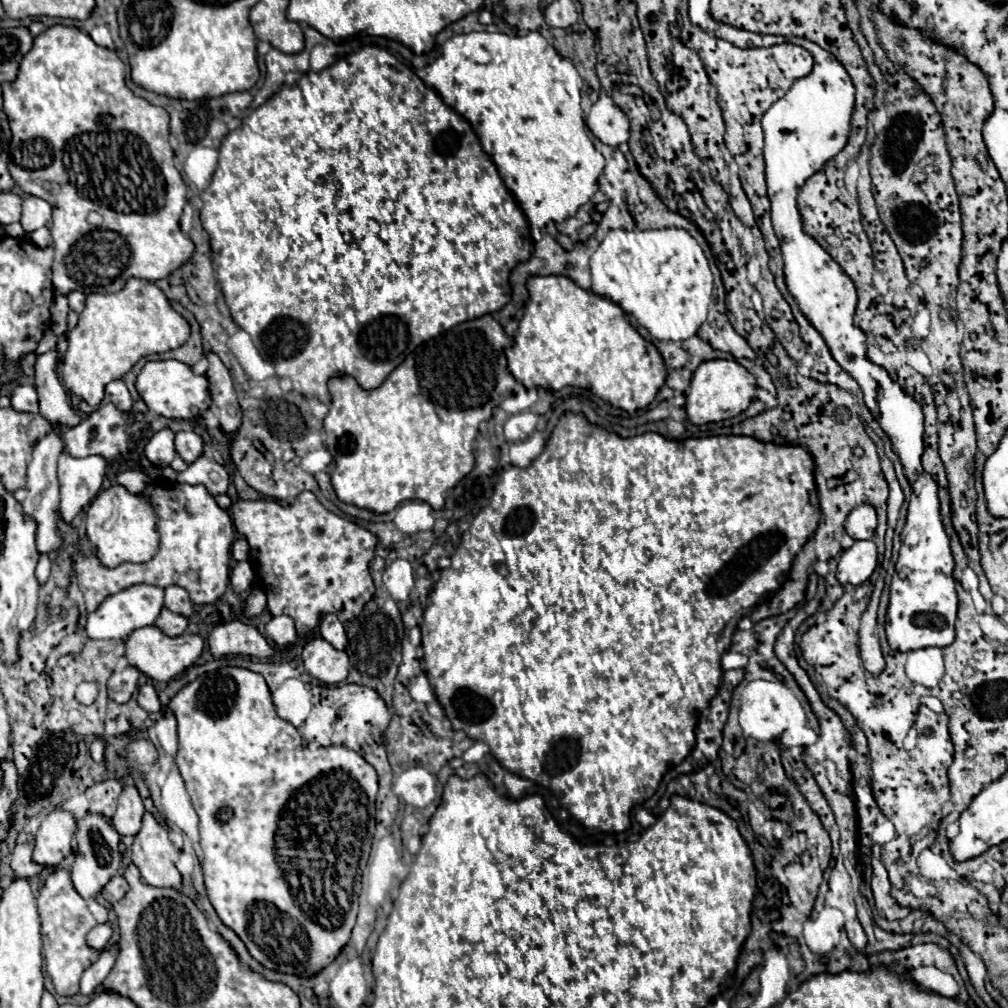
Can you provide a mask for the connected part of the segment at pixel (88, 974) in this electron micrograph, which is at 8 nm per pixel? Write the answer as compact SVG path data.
M116 945L106 947L106 949L100 953L100 959L98 959L92 967L88 967L88 971L84 971L82 983L80 983L80 985L82 985L82 989L80 989L82 995L92 995L92 993L96 991L96 987L106 979L106 975L110 973L110 969L112 969L112 965L114 965L116 951L118 951Z

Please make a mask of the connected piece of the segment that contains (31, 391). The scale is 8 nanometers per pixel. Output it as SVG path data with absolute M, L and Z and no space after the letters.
M18 385L10 395L10 405L16 411L38 413L38 395L32 385Z

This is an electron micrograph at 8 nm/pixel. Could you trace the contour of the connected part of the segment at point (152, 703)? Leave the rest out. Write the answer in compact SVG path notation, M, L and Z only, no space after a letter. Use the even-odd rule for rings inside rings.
M146 683L140 687L138 691L138 705L142 709L146 709L148 713L154 713L154 711L160 711L160 701L158 701L158 695L156 695L156 689Z

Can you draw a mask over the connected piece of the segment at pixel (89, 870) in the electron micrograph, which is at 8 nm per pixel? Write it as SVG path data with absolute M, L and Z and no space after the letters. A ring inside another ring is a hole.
M86 813L82 819L76 821L76 825L78 825L76 843L74 843L76 859L74 859L74 865L70 869L70 879L76 887L76 891L84 899L90 899L102 891L102 887L116 875L116 871L120 867L120 861L122 861L122 853L118 849L120 835L112 827L112 823L100 813Z

